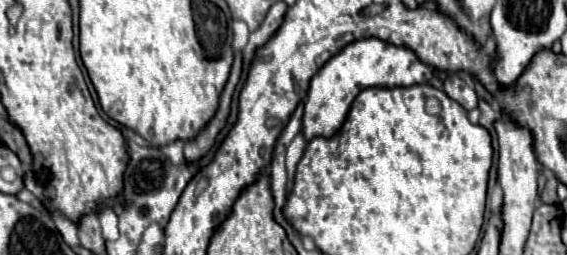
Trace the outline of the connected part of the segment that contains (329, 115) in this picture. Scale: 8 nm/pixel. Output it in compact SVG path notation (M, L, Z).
M378 38L356 40L340 50L334 58L330 58L320 72L312 78L310 90L304 104L304 118L302 118L302 136L304 140L312 140L318 136L330 136L340 130L344 124L352 100L364 88L400 88L400 86L414 86L428 82L432 78L432 68L422 64L418 56L402 46L388 44Z

